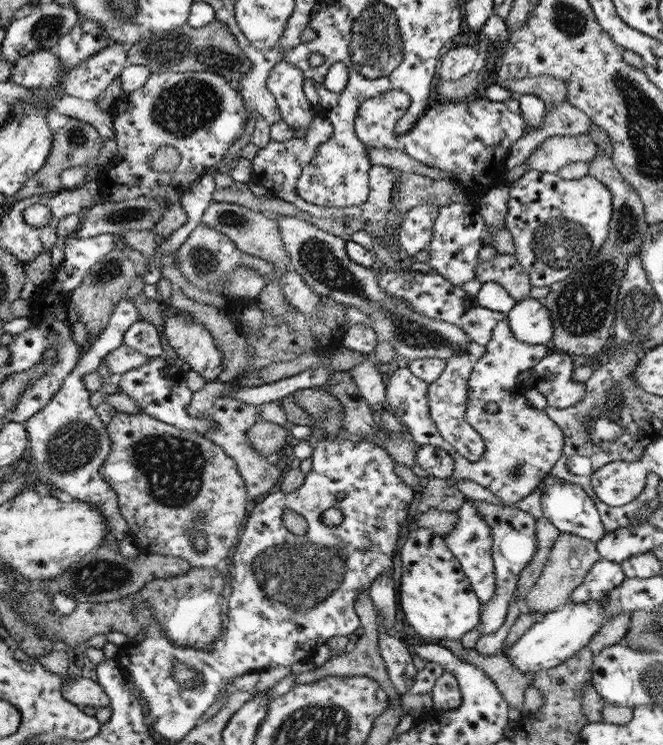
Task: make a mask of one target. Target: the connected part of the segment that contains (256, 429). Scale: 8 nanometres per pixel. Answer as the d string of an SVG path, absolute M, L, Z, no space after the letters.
M258 421L247 430L248 442L266 458L276 462L276 453L292 443L290 435L283 426L273 422Z

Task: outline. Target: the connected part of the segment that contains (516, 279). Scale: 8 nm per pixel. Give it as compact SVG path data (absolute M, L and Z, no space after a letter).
M496 251L492 259L479 261L476 265L476 279L481 283L497 282L517 302L530 298L530 279L515 255Z

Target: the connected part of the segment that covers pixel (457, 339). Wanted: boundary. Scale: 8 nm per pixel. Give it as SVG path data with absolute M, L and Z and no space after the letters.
M266 210L261 212L274 220L282 232L284 246L290 256L291 267L303 278L316 294L332 297L336 302L352 308L360 308L370 316L378 341L387 341L398 356L417 358L441 358L447 360L468 352L470 344L466 332L454 324L432 319L414 311L404 299L398 299L378 285L379 271L357 265L346 253L346 241L324 231L296 216L276 216Z

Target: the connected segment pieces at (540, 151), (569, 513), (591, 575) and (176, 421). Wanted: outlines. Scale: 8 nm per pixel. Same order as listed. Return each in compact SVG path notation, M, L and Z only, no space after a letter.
M551 133L522 164L528 165L527 170L557 173L570 162L590 162L599 151L589 134L561 137Z
M548 473L540 484L542 488L542 518L550 520L562 533L572 534L582 539L597 543L605 535L604 526L594 501L577 484L560 481Z
M600 558L588 572L585 580L572 592L569 597L572 603L602 603L608 594L625 580L621 564Z
M150 357L146 363L142 363L142 366L121 374L118 388L120 392L134 397L134 400L140 405L140 412L148 413L152 418L160 419L162 422L170 423L184 430L192 430L199 435L206 434L212 428L210 417L188 415L186 404L192 392L186 384L186 375L182 375L179 368L168 363L164 357Z

